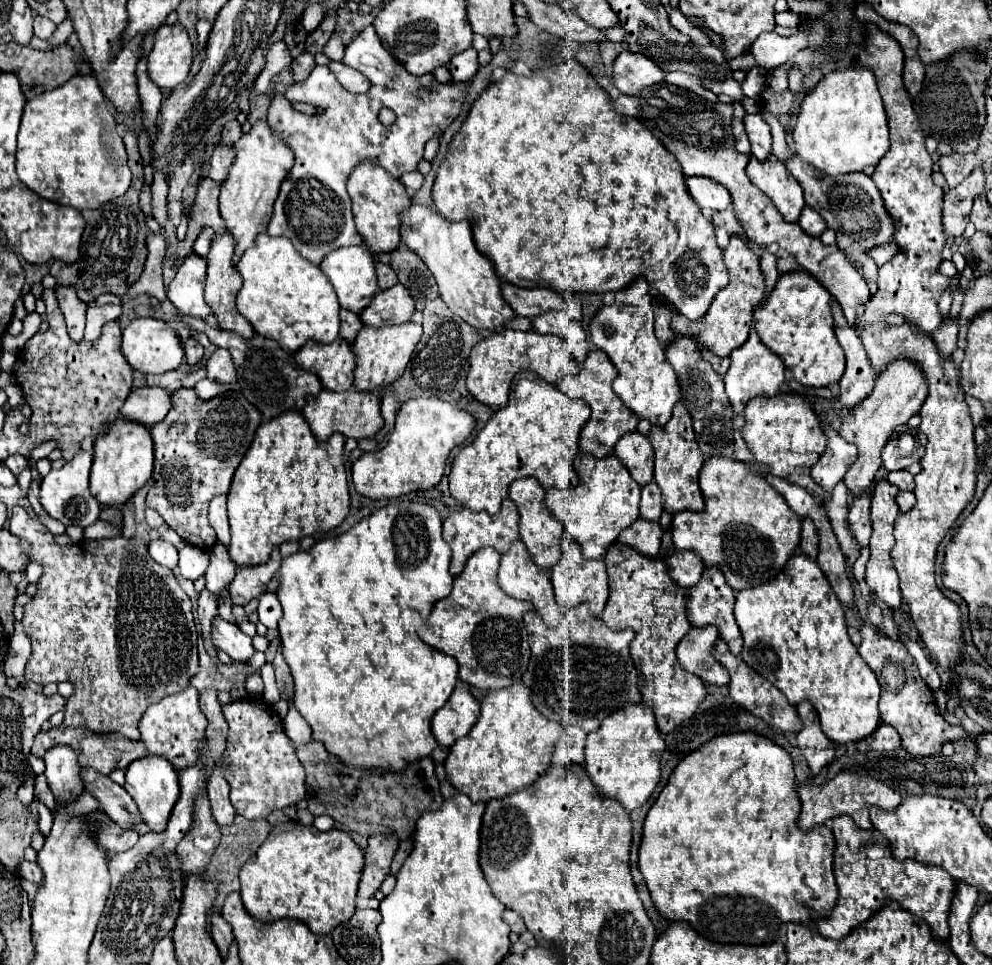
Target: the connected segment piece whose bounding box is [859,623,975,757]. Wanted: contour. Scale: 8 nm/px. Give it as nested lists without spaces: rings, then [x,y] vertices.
[[[861,623],[861,645],[859,645],[859,655],[865,659],[865,663],[875,671],[879,685],[881,685],[881,699],[879,699],[879,711],[881,711],[881,721],[889,723],[891,727],[897,729],[901,735],[903,747],[909,751],[911,757],[929,757],[941,751],[945,741],[957,741],[957,739],[969,739],[975,743],[975,737],[967,733],[963,727],[949,725],[937,709],[933,691],[925,685],[921,679],[917,665],[913,657],[907,653],[901,641],[889,639],[887,635],[875,631],[867,623]]]

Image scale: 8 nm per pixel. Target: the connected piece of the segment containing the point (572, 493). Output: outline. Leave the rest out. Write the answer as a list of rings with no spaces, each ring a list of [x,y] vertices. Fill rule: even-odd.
[[[579,453],[575,459],[575,469],[579,475],[579,485],[571,489],[547,489],[545,503],[563,523],[567,535],[581,545],[585,557],[599,559],[605,555],[607,547],[617,541],[621,529],[639,517],[641,485],[637,485],[623,461],[615,455],[597,459],[589,453]]]

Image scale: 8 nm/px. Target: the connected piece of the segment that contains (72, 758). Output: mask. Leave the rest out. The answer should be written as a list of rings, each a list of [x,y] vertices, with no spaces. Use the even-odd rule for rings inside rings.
[[[65,745],[51,749],[45,755],[45,777],[49,783],[49,789],[55,797],[57,805],[73,803],[83,791],[83,783],[79,777],[79,765],[77,765],[77,753],[73,749],[67,749]],[[61,795],[69,795],[67,799],[61,799]]]

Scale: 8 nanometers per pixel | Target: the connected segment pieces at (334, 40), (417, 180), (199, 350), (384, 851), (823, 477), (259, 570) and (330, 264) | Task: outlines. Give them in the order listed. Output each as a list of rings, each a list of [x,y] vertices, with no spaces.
[[[333,31],[331,39],[327,41],[327,45],[323,47],[323,53],[331,59],[331,61],[341,61],[343,59],[343,51],[345,51],[345,45],[341,41],[341,31]]]
[[[411,171],[411,173],[403,173],[401,175],[401,183],[405,185],[405,187],[409,187],[409,189],[419,189],[421,185],[423,185],[423,175],[419,173],[419,171]]]
[[[193,337],[187,339],[187,343],[185,343],[185,359],[187,359],[187,363],[197,365],[201,361],[201,357],[203,357],[203,345],[197,343]]]
[[[375,835],[369,837],[369,847],[365,849],[365,867],[359,881],[359,897],[373,897],[381,887],[383,879],[389,875],[391,859],[397,851],[395,835]]]
[[[825,425],[823,429],[825,429],[825,435],[829,437],[829,445],[827,445],[825,453],[821,455],[821,459],[817,461],[817,465],[813,465],[811,477],[819,487],[823,487],[827,493],[831,493],[835,489],[835,485],[839,481],[843,481],[843,477],[849,471],[849,467],[853,465],[853,461],[857,461],[857,447],[849,445],[845,439],[841,439],[831,427]]]
[[[275,547],[269,555],[269,561],[263,565],[253,565],[253,567],[237,567],[235,579],[229,585],[229,595],[235,605],[245,605],[251,599],[259,597],[261,593],[267,591],[267,583],[275,577],[277,569],[281,563],[279,547]]]
[[[365,245],[339,247],[331,253],[327,253],[325,259],[321,261],[321,269],[327,275],[327,279],[331,281],[331,285],[335,287],[335,293],[339,297],[339,305],[353,311],[353,313],[361,313],[379,289],[377,275],[375,275],[375,259],[373,259],[373,253]]]

